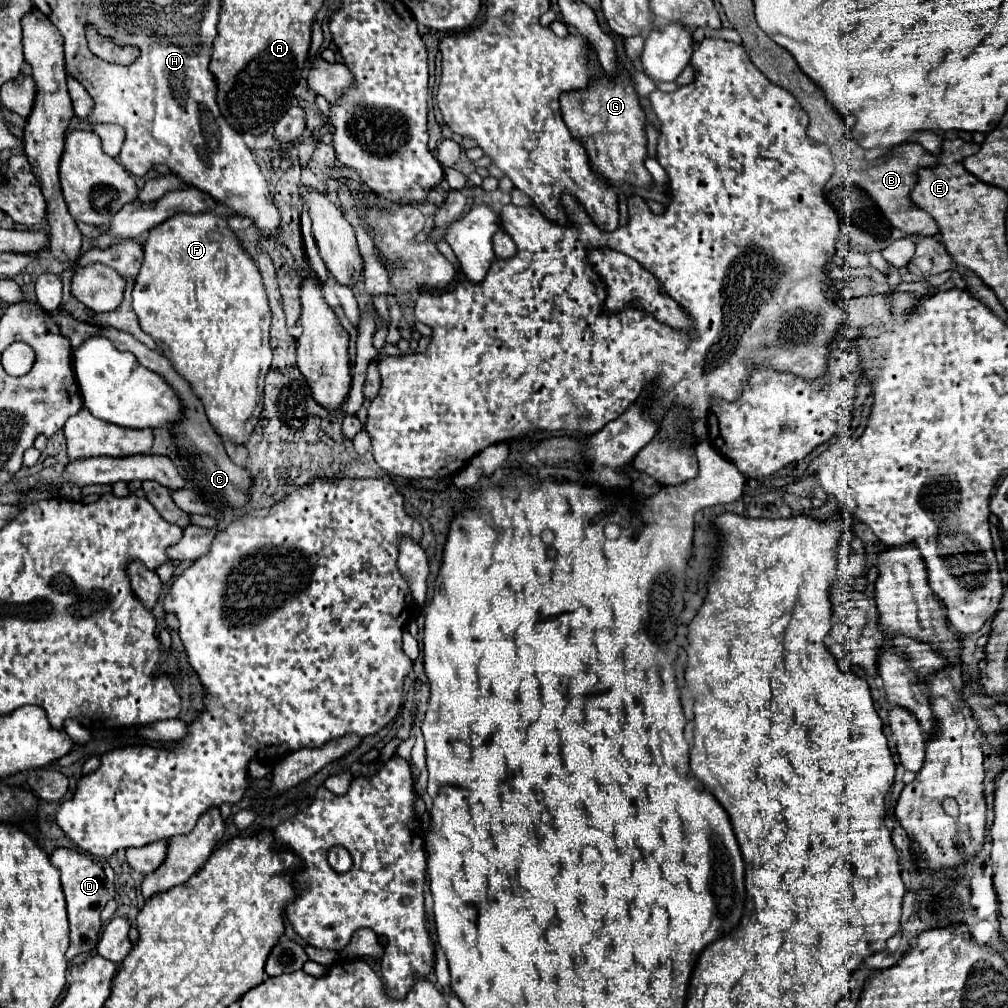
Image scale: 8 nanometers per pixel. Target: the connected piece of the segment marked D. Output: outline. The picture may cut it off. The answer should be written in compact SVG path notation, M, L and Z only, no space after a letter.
M54 848L50 862L60 870L62 888L66 896L66 910L70 920L70 948L66 952L66 958L72 960L80 952L92 952L98 944L102 922L100 912L104 910L106 902L114 898L116 886L114 886L114 870L106 860L94 860L88 854L82 854L74 848Z

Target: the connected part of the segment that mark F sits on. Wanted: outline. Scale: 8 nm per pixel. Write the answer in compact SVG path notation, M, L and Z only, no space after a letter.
M178 212L154 226L144 242L144 260L134 282L132 308L140 318L142 330L158 344L164 344L174 370L190 382L194 394L202 400L216 434L230 438L236 444L244 444L248 440L244 426L258 406L256 382L262 370L262 358L272 358L272 350L266 340L272 312L256 260L252 260L246 248L238 242L228 220L212 212Z

